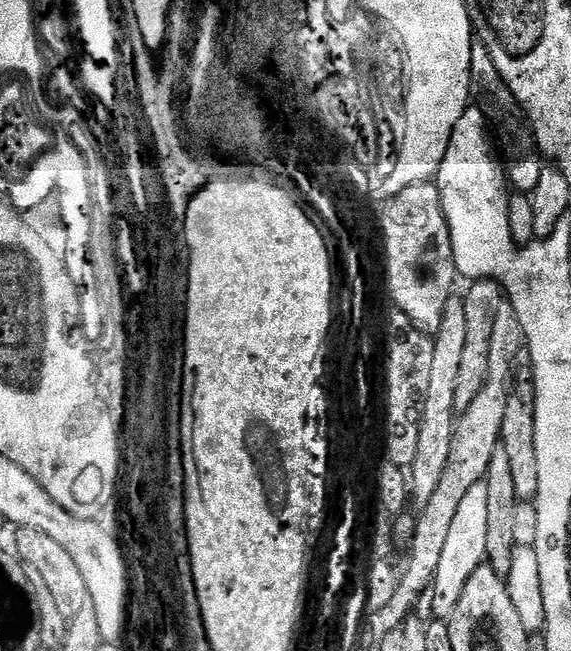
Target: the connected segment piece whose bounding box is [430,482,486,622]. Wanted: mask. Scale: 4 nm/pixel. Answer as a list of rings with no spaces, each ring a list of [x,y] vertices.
[[[481,482],[470,486],[469,492],[462,497],[458,506],[458,512],[454,522],[450,525],[450,534],[446,546],[442,550],[442,559],[438,562],[438,574],[432,580],[430,600],[432,596],[432,616],[445,622],[451,620],[454,614],[454,606],[458,606],[458,600],[466,590],[466,582],[470,582],[470,574],[474,574],[476,568],[481,567],[486,560],[486,486]]]

